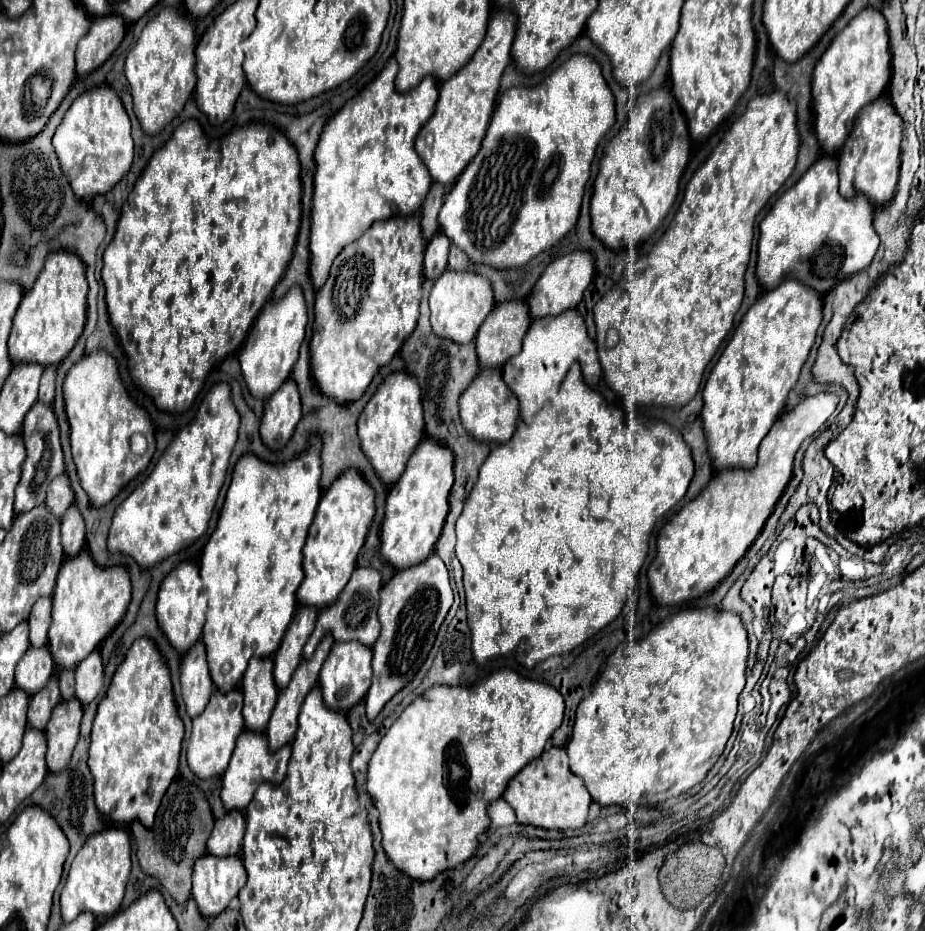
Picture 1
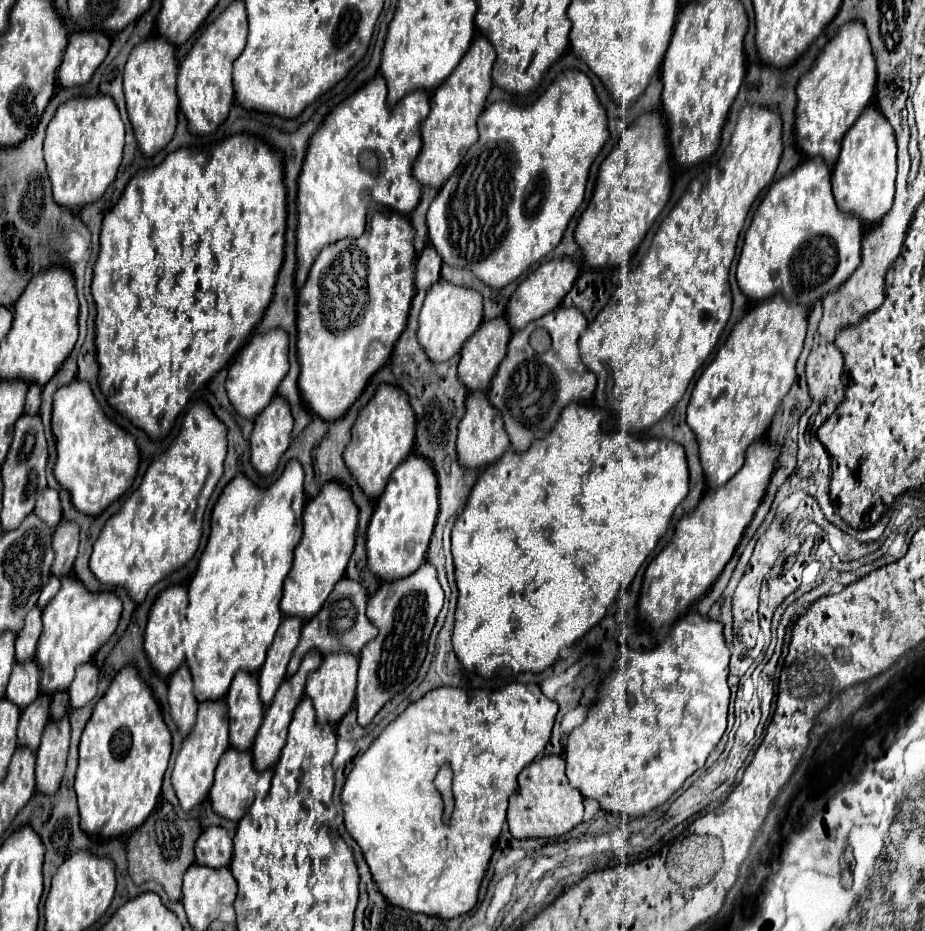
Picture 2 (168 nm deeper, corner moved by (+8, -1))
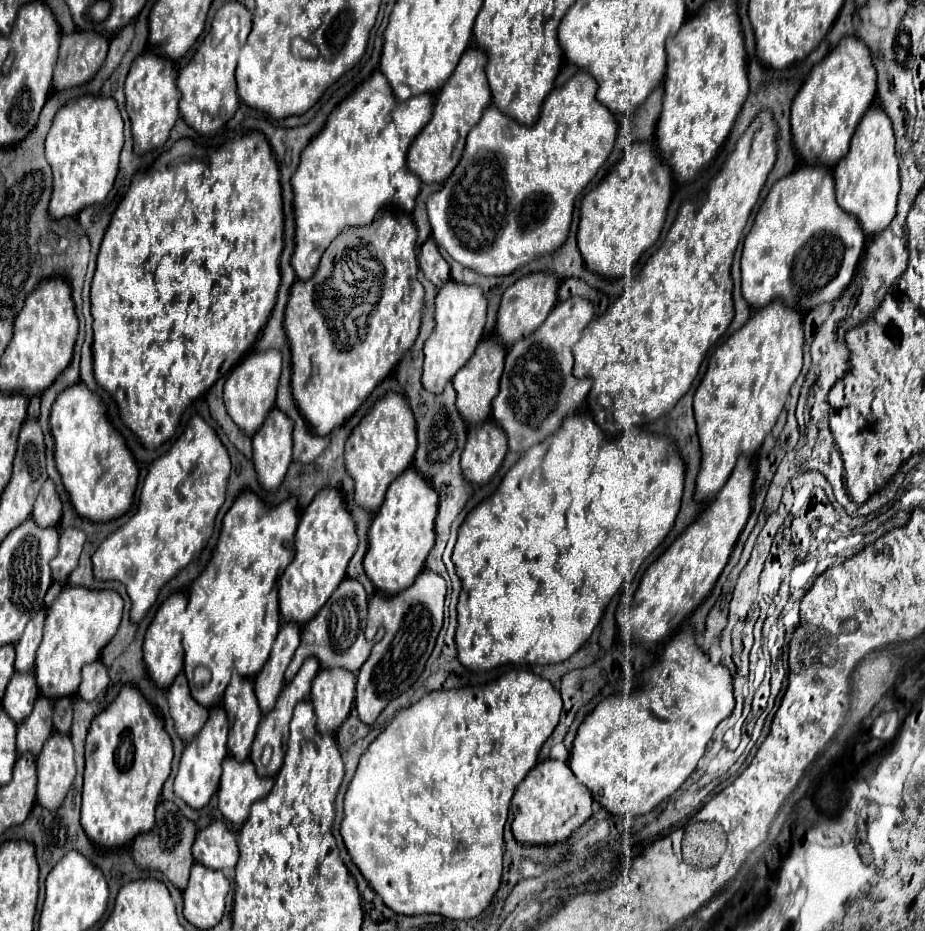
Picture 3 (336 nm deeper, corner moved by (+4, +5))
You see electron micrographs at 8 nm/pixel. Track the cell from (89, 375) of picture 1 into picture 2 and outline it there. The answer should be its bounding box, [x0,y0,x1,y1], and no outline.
[52,380,140,516]

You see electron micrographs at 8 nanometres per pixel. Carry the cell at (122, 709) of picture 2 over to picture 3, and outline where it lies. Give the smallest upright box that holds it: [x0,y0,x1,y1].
[82,684,172,848]

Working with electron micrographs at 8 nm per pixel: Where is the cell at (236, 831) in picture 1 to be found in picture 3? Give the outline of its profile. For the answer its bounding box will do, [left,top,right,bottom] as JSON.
[192,822,238,870]

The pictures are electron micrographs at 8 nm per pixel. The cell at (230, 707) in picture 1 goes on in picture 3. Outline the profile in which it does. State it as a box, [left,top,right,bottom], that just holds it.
[174,706,228,808]

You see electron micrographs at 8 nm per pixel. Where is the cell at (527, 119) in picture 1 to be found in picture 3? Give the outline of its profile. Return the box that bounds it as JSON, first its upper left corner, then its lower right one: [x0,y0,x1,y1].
[426,72,618,276]

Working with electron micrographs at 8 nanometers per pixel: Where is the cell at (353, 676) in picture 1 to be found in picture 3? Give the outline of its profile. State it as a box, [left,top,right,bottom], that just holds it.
[310,668,356,732]

